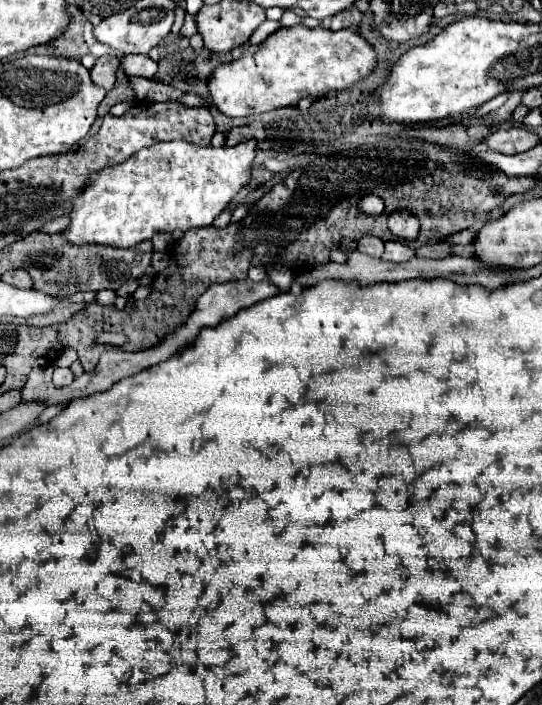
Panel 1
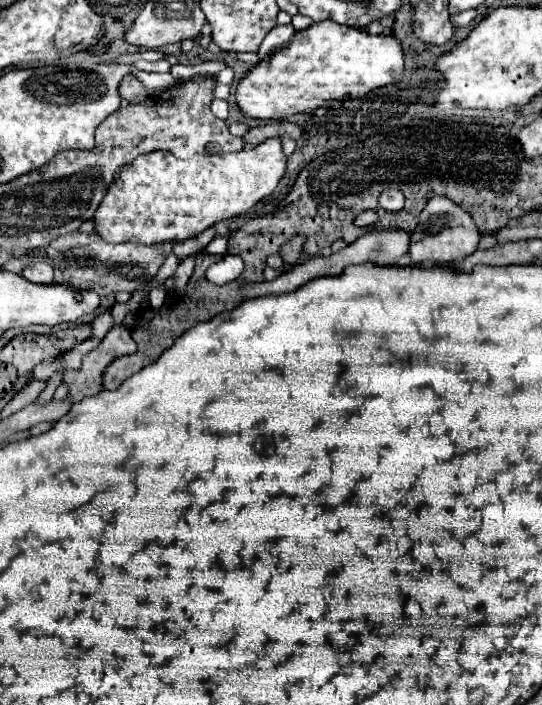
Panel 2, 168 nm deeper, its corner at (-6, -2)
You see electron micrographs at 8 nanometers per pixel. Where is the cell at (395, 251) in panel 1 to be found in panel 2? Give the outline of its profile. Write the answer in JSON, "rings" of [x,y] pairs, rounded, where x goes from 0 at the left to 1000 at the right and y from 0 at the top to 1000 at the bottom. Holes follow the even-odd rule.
{"rings":[[[797,279],[786,288],[782,299],[775,302],[771,325],[756,336],[753,362],[756,362],[764,376],[786,373],[786,370],[815,373],[815,376],[823,376],[823,373],[849,373],[871,356],[878,356],[882,339],[886,339],[886,328],[878,325],[871,308],[860,299],[852,299],[827,279]]]}

